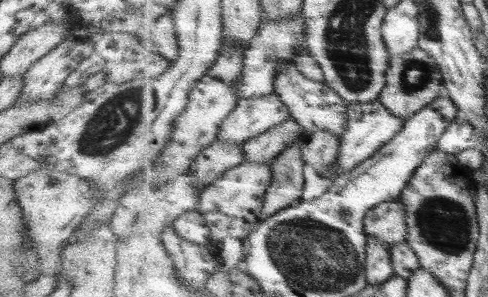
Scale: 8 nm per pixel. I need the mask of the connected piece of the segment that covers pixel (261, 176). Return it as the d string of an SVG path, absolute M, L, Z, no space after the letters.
M246 162L229 170L222 178L209 185L201 194L198 210L205 213L212 229L211 240L226 240L228 236L246 240L261 224L267 194L275 181L273 163Z

